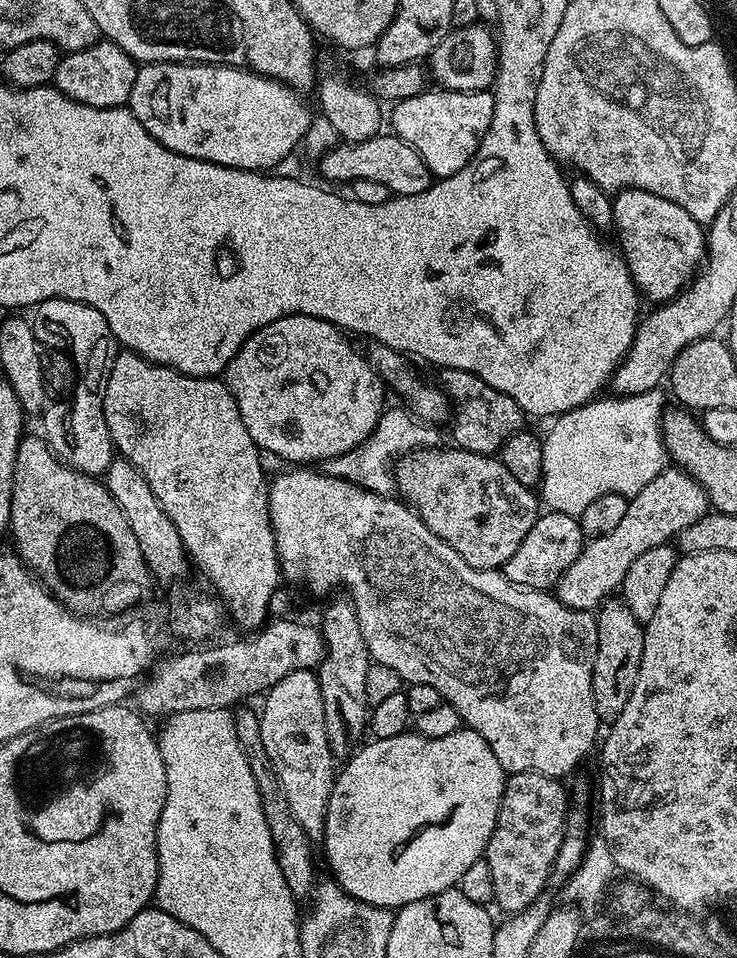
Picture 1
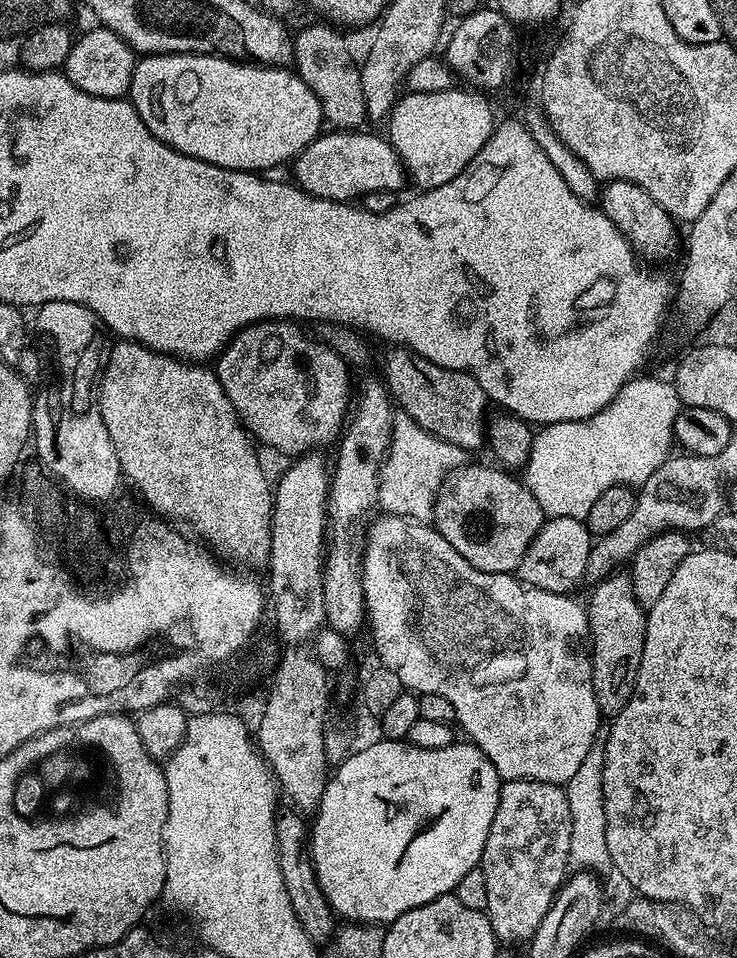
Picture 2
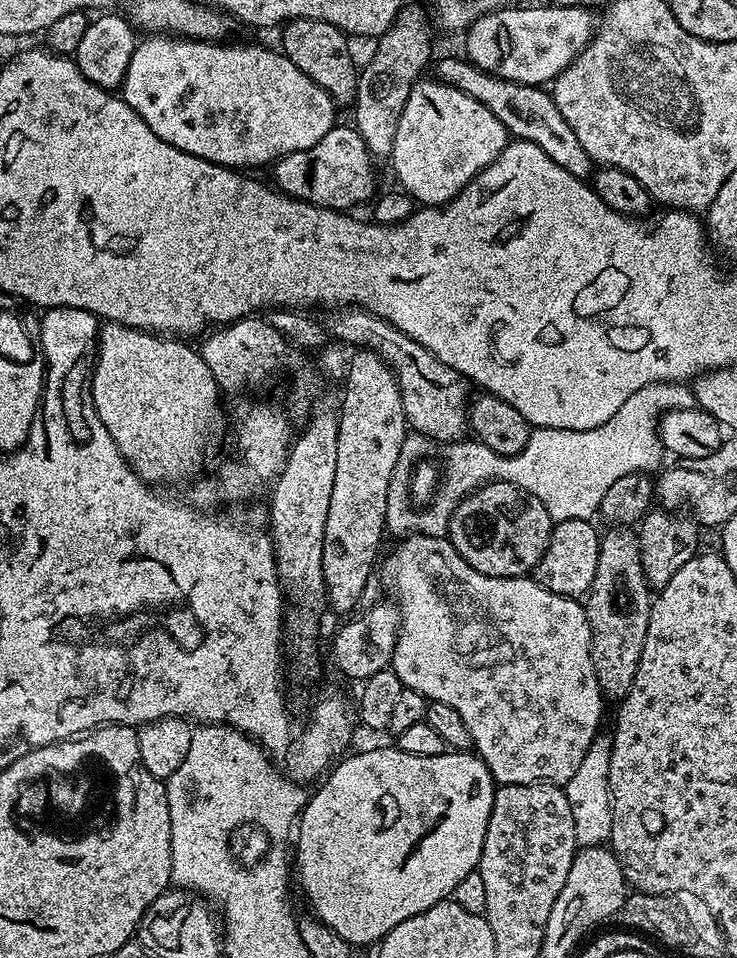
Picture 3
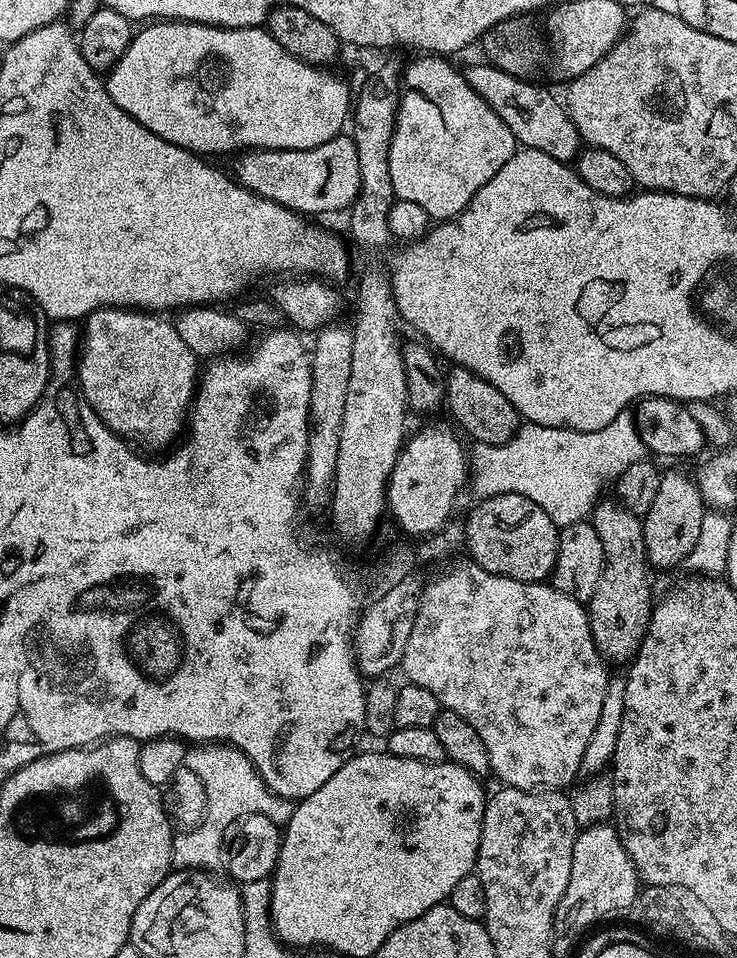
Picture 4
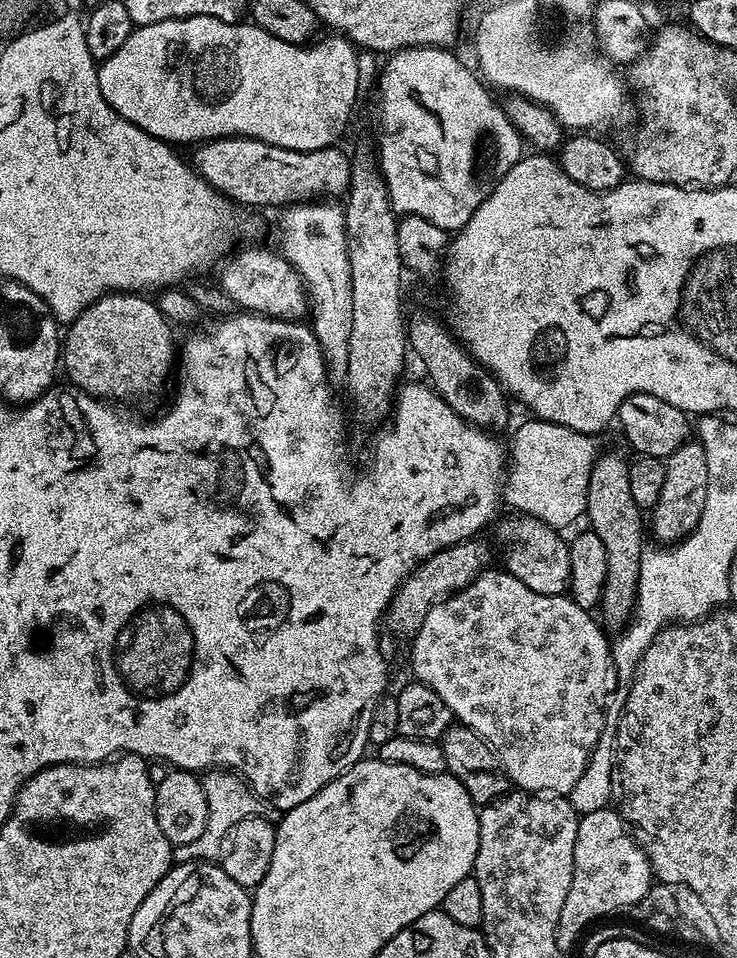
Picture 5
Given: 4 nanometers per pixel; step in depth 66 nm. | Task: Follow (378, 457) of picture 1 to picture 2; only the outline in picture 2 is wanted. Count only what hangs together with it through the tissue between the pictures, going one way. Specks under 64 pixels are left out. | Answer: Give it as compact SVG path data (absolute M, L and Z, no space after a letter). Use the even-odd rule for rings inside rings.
M403 410L397 411L392 418L388 456L380 466L380 486L376 495L379 507L392 516L431 521L436 510L436 498L442 491L442 481L456 469L464 467L464 456L465 449L430 434Z

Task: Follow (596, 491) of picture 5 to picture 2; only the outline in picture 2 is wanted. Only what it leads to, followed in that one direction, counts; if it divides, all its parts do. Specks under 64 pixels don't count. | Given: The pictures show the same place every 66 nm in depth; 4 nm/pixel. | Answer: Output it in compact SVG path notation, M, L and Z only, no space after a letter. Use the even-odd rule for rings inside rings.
M617 570L595 585L592 597L586 600L588 631L590 633L590 655L592 658L592 685L594 698L598 702L601 717L615 718L630 702L636 685L638 666L642 662L642 646L646 642L646 622L648 621L644 605L638 602L634 594L631 575Z

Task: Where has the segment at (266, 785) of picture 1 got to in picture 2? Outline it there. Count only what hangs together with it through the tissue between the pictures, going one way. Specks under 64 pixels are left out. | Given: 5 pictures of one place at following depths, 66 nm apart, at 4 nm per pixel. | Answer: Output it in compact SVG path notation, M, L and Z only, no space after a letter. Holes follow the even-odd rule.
M281 811L276 818L276 849L278 850L278 868L282 870L282 882L286 882L286 895L290 897L290 906L294 906L294 914L306 930L313 942L327 942L334 935L334 913L322 890L318 886L316 871L310 859L310 828L299 811Z

